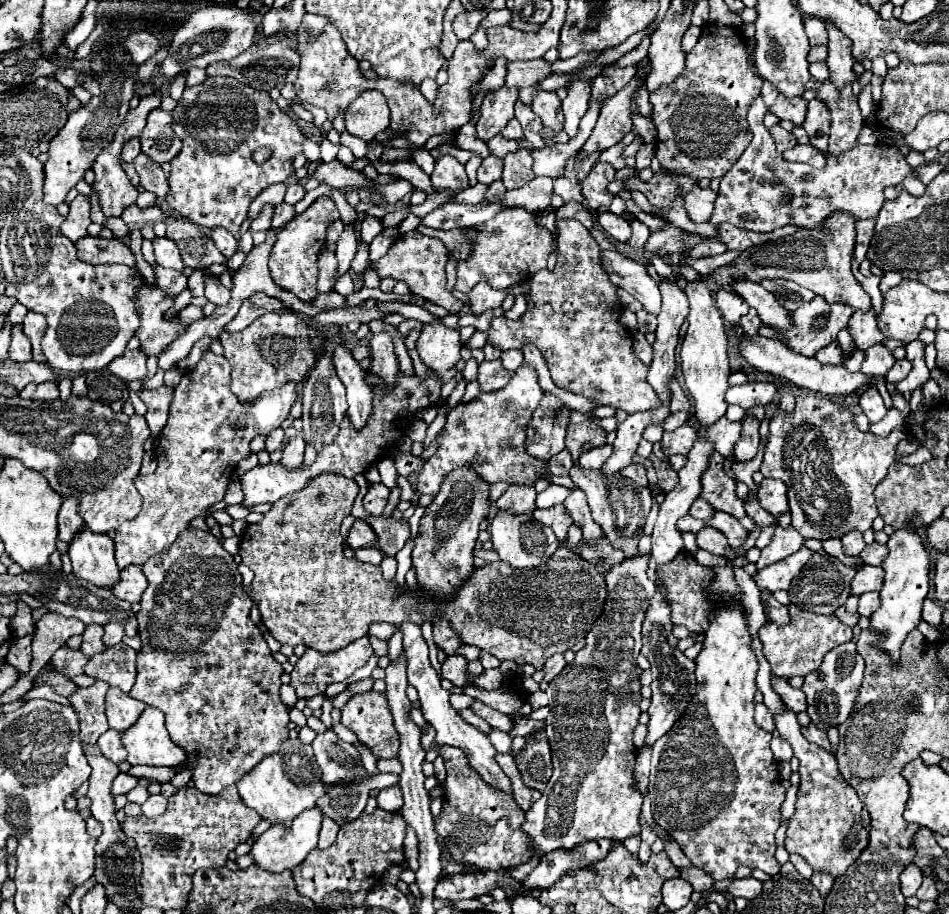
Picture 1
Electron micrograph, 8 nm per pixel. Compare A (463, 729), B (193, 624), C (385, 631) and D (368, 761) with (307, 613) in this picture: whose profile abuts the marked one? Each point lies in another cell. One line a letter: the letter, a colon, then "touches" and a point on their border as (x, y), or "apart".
A: touches (408, 619)
B: touches (250, 597)
C: touches (381, 621)
D: apart

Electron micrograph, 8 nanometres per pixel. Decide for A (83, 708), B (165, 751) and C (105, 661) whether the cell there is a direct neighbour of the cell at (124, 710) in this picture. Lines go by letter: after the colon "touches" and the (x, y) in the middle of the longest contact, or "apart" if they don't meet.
A: touches (104, 707)
B: touches (135, 722)
C: touches (119, 689)

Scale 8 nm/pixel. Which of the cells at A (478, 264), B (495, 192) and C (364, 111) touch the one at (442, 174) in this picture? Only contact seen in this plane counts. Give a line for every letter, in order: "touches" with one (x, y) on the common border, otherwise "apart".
A: apart
B: apart
C: apart

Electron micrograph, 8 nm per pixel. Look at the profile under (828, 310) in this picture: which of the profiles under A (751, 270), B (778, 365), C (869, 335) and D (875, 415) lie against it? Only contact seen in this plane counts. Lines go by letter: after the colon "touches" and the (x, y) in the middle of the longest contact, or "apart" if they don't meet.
A: touches (835, 302)
B: touches (798, 351)
C: touches (849, 318)
D: apart

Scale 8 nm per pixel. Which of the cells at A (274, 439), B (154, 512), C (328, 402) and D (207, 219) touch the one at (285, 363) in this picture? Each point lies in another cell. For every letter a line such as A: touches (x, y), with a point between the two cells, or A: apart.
A: apart
B: touches (259, 395)
C: touches (311, 370)
D: apart

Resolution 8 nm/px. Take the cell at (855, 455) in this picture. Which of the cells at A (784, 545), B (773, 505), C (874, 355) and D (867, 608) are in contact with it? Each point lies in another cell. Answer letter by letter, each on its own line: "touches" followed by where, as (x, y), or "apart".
A: touches (798, 532)
B: touches (786, 489)
C: apart
D: apart

